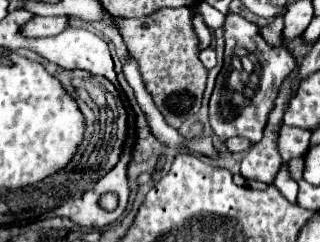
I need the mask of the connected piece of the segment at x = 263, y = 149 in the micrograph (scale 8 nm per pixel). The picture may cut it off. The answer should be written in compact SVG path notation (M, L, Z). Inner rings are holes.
M294 73L288 75L288 79L284 81L282 89L280 89L280 97L276 99L276 105L270 113L266 131L264 131L264 139L256 145L252 145L252 149L246 153L246 157L242 159L242 169L240 173L244 175L244 179L256 179L256 181L264 181L264 183L272 183L272 179L276 177L282 159L278 157L278 149L276 149L276 137L278 137L278 125L282 121L282 107L286 103L286 99L292 93L292 83L294 83Z

